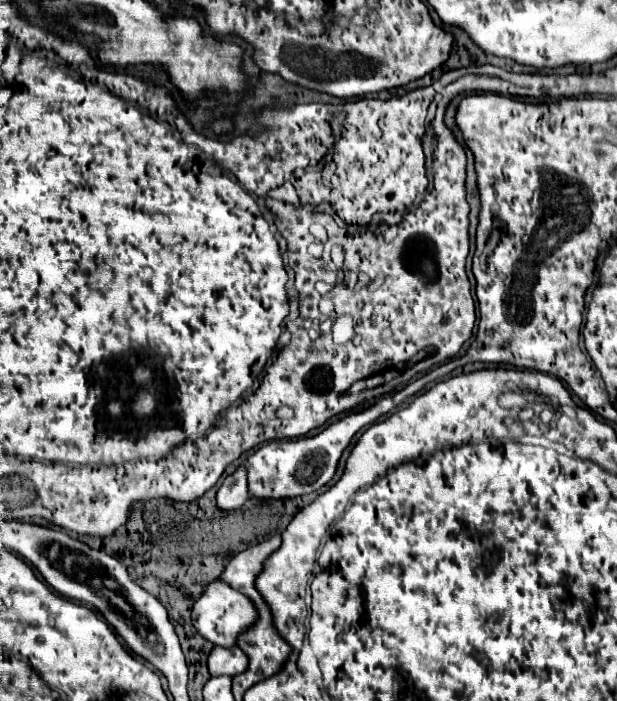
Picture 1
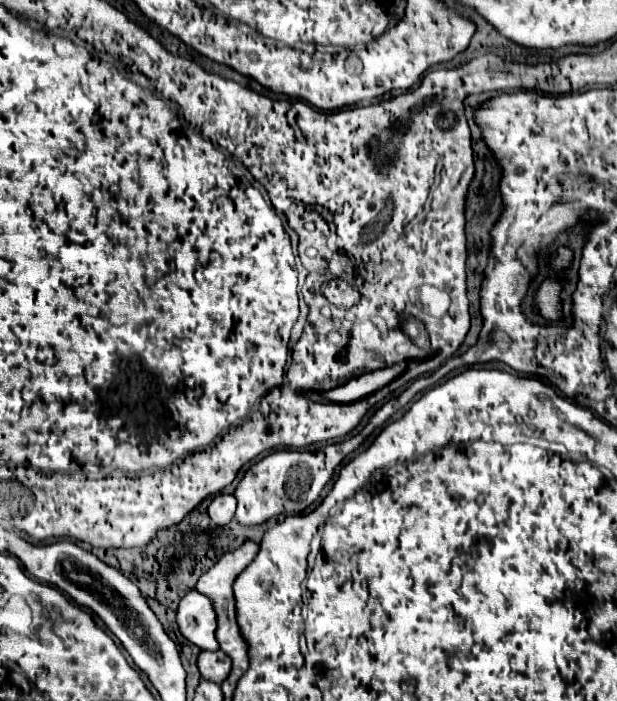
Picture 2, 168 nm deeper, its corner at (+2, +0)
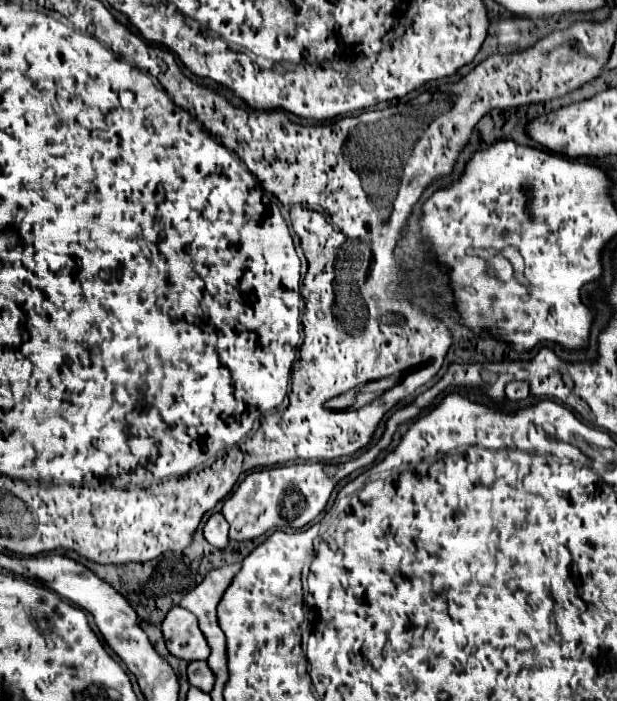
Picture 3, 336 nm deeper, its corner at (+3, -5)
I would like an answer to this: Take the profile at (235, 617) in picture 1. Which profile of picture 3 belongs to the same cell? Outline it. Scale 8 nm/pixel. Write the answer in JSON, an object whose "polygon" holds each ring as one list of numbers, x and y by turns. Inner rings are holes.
{"polygon":[[173,607,167,613,167,617,161,621,159,629,163,633,165,645,167,645,171,655,175,655,179,659,185,659,185,661,205,661,209,657,209,645,205,645,205,637,201,633,199,625,197,625,197,617,193,617,187,609]]}

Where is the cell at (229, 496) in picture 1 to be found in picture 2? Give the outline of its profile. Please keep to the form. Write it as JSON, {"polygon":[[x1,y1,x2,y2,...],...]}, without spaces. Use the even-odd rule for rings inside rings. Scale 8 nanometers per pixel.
{"polygon":[[220,492,214,496,214,500,208,506,208,514,210,514,212,522,218,526,226,526,234,518,234,512,236,512,234,494,222,494]]}

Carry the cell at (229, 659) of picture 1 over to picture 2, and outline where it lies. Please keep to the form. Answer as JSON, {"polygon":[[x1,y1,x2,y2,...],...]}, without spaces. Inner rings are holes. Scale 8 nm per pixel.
{"polygon":[[222,650,200,652,200,656,198,656,198,668,200,668,200,674,202,674,204,680,212,680,212,682,220,684,230,674,232,660]]}

